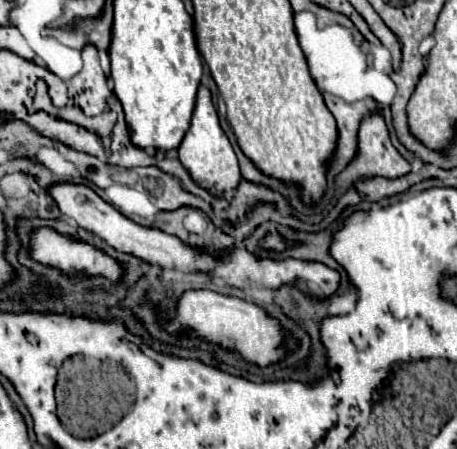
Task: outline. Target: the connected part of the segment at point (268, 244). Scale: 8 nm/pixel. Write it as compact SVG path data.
M267 235L265 239L263 239L263 249L275 249L275 251L281 251L281 249L285 249L287 247L287 241L283 241L279 235Z

